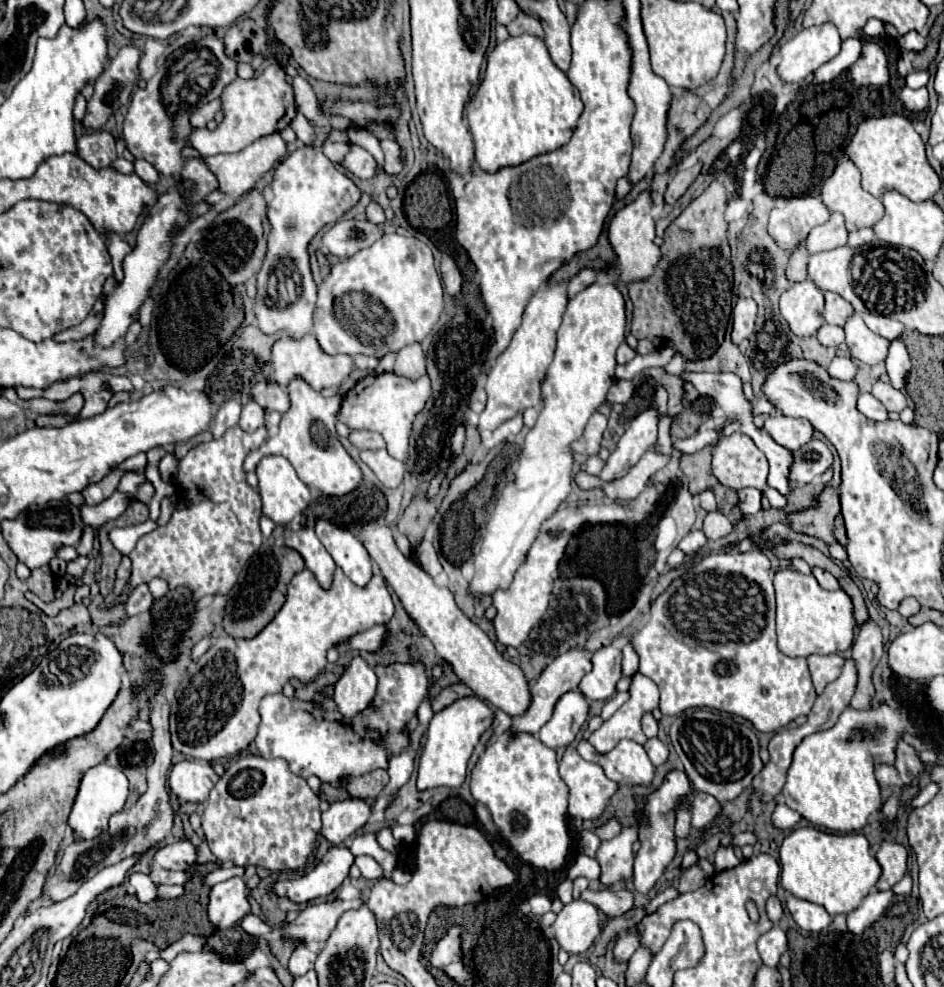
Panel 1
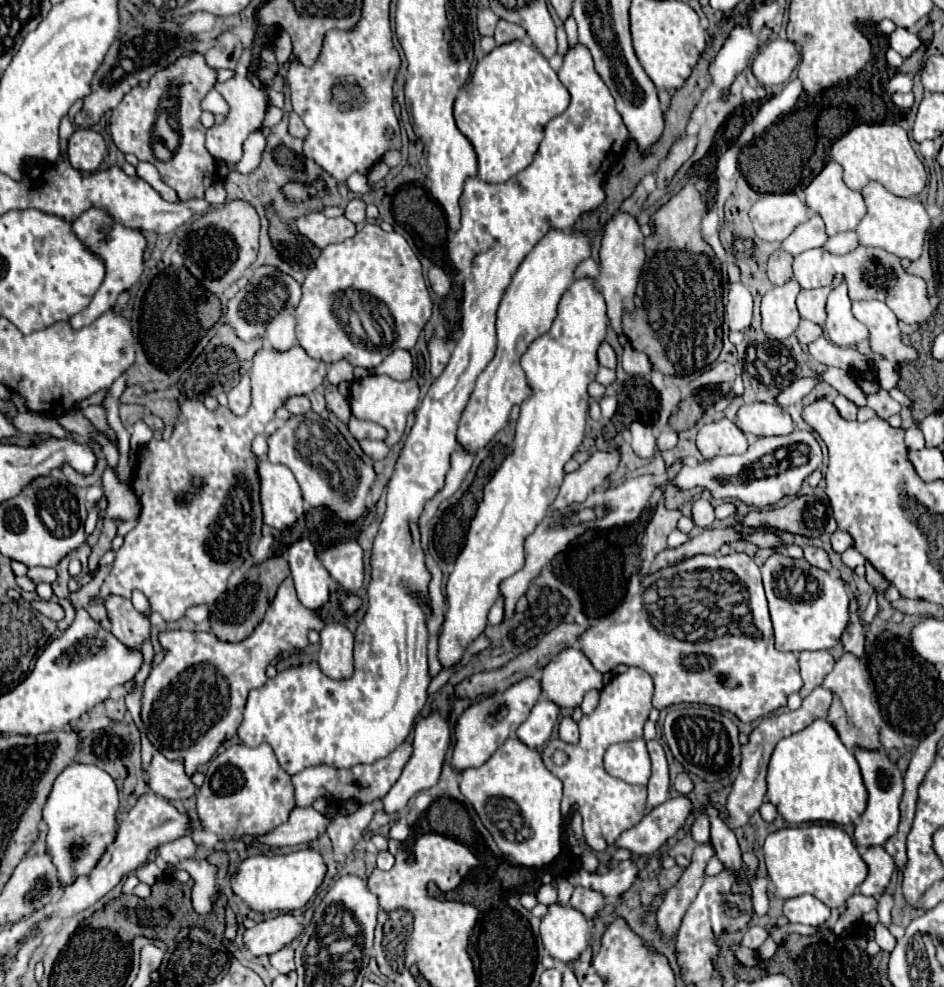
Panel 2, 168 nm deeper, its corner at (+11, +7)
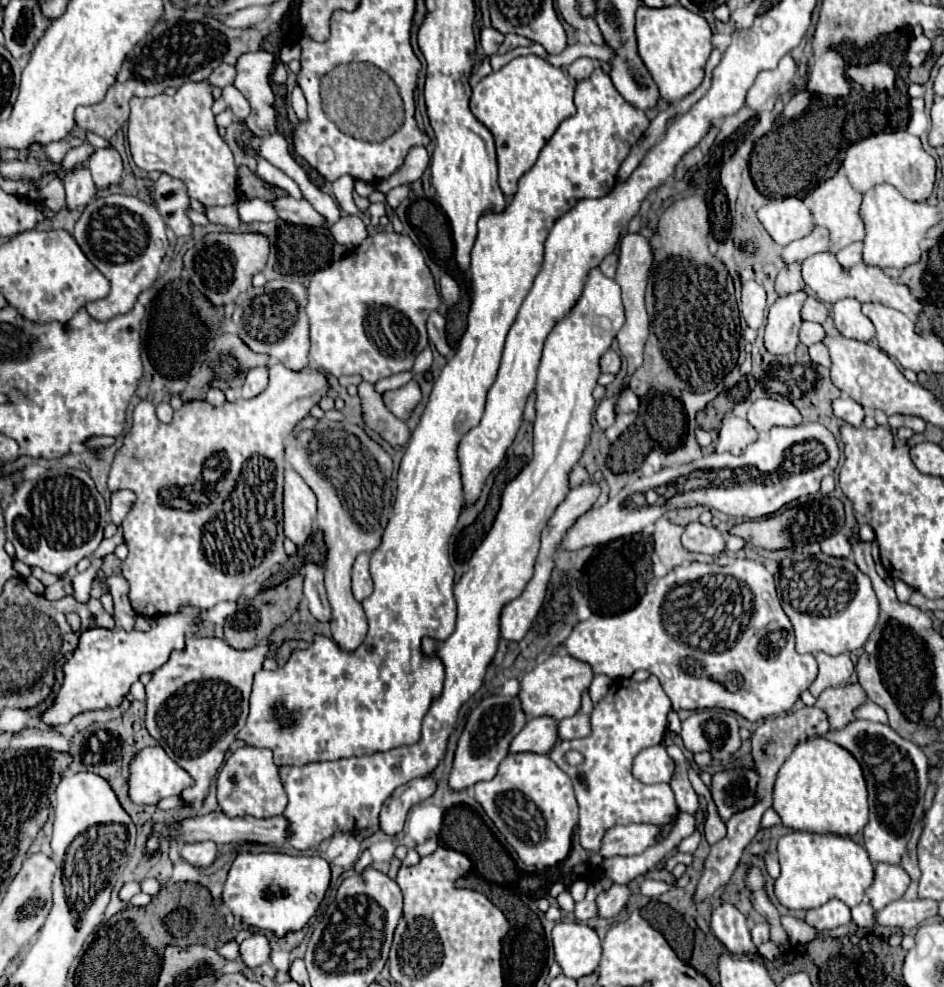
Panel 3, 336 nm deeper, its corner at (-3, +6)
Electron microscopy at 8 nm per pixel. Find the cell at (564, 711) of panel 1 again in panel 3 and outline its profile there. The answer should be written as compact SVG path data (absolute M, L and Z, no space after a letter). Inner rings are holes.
M530 718L522 732L512 740L510 752L548 754L558 740L558 722L554 718Z

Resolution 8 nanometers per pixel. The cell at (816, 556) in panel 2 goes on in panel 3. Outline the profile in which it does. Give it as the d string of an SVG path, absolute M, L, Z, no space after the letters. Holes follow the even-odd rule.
M836 532L834 536L826 538L822 542L822 552L828 556L834 556L834 558L848 558L852 554L850 542L846 540L846 536L842 532Z

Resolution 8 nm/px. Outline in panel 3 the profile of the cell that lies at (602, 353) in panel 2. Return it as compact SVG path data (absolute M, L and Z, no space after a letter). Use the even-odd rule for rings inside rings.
M608 350L608 352L600 358L600 368L602 368L602 372L618 374L618 370L620 370L620 356L618 356L614 350Z

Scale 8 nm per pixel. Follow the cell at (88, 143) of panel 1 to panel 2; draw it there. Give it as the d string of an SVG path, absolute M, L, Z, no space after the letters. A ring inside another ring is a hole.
M78 129L68 141L68 159L76 171L94 173L104 161L104 155L104 139L92 129Z

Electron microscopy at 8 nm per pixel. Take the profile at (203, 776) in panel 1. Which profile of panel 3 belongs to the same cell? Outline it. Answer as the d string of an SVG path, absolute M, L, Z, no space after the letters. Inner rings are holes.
M162 746L144 748L136 754L136 758L130 764L130 798L136 804L158 804L162 798L176 796L184 788L190 788L194 784L194 778L186 770L182 770L164 750Z

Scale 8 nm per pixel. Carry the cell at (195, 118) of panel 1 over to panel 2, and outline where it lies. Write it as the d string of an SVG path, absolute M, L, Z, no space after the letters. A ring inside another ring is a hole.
M210 89L208 95L202 99L202 109L204 111L210 111L214 115L222 115L222 117L226 117L228 111L230 111L228 109L228 103L224 101L224 97L216 89Z

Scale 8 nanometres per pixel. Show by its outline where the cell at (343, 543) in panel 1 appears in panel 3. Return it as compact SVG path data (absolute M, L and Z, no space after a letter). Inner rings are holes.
M360 554L354 562L354 568L352 568L352 592L358 602L368 598L374 590L372 578L368 572L368 562L370 562L370 554Z

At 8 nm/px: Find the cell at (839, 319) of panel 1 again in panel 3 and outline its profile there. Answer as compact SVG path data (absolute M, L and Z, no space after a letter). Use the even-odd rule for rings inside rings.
M808 296L806 302L804 302L804 308L802 308L802 318L822 324L822 322L828 318L828 310L826 310L824 302L820 302L820 300L814 298L814 296Z

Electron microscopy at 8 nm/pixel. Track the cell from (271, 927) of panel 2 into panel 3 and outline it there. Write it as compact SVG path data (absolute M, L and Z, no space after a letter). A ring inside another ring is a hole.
M256 932L240 944L240 952L242 952L242 960L250 968L256 968L256 966L262 966L270 960L272 946L270 946L270 940L264 934Z

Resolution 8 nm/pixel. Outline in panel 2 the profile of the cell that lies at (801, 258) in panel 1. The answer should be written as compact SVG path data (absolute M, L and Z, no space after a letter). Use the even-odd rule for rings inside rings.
M782 249L774 251L768 261L768 279L772 285L784 285L792 279L792 255Z

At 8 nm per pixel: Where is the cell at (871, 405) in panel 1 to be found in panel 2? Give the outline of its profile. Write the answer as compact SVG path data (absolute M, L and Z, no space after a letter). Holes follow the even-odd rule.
M838 395L834 401L834 407L838 409L838 413L842 415L842 419L846 419L846 421L852 421L852 419L856 419L856 413L858 413L858 407L854 405L854 403L850 403L844 395Z

